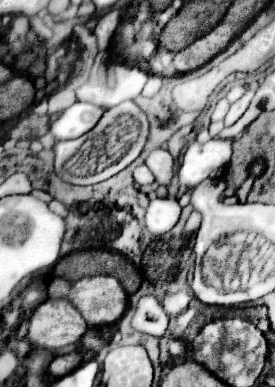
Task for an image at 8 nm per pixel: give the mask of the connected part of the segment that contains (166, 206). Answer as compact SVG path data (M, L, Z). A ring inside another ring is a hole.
M153 198L147 206L147 214L145 214L145 226L151 234L161 236L165 232L169 232L181 214L181 206L177 200L173 198Z

